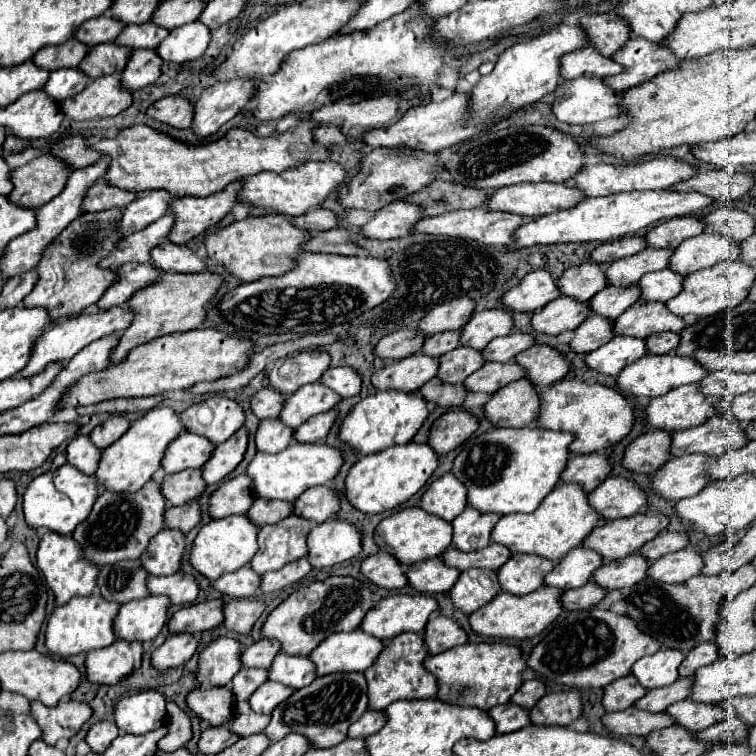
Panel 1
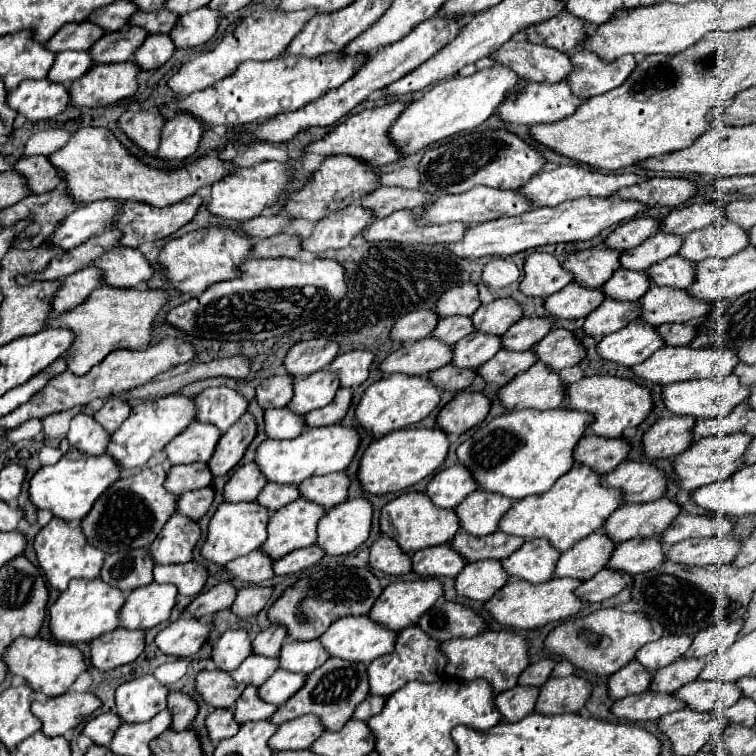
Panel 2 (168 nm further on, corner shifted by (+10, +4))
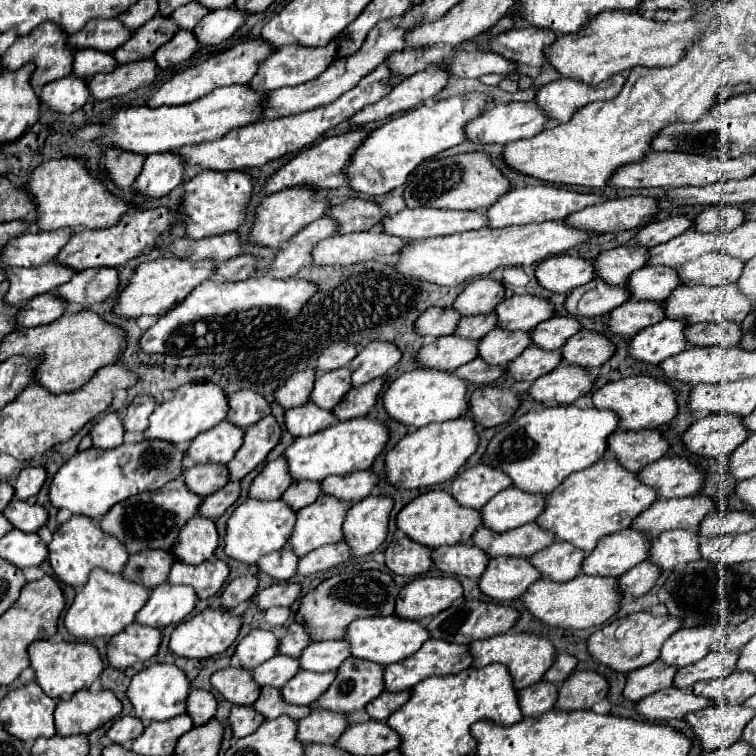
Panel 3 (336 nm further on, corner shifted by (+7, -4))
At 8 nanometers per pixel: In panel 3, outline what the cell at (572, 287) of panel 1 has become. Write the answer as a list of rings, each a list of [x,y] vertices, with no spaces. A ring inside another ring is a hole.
[[[619,246],[613,250],[601,252],[595,260],[595,278],[611,286],[623,286],[633,270],[639,270],[647,264],[647,248],[639,246]]]

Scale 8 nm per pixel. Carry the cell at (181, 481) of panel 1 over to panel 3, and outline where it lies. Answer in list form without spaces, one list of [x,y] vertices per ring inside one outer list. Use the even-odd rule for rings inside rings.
[[[197,464],[189,470],[185,470],[183,478],[185,478],[187,488],[201,498],[217,492],[219,488],[223,488],[229,482],[225,464],[207,464],[207,466]]]

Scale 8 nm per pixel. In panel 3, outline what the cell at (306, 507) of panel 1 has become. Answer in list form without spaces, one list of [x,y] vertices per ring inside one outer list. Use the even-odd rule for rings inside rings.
[[[367,470],[367,472],[351,472],[343,476],[325,478],[321,482],[321,488],[325,496],[333,496],[337,500],[355,504],[365,496],[369,496],[375,484],[377,484],[377,476],[371,470]]]

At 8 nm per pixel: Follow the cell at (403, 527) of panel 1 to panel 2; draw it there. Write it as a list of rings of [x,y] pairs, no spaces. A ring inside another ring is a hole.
[[[408,492],[402,494],[398,498],[394,498],[392,502],[388,502],[382,508],[382,514],[388,514],[394,530],[396,530],[396,540],[400,544],[400,548],[406,552],[416,552],[428,546],[438,546],[438,544],[446,544],[454,538],[454,534],[460,528],[460,522],[456,518],[454,510],[444,510],[432,504],[432,500],[428,498],[428,494],[424,492]]]

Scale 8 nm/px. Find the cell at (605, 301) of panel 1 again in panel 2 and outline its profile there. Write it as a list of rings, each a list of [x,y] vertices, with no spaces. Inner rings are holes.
[[[618,268],[612,278],[604,284],[604,294],[608,298],[614,300],[630,300],[636,302],[640,296],[646,294],[646,290],[650,288],[652,280],[648,278],[646,272],[638,272],[638,270],[624,270]]]

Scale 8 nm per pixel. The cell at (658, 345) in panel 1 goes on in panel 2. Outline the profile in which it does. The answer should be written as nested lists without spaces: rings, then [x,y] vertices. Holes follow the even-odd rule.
[[[678,322],[662,324],[662,326],[658,326],[658,332],[666,340],[666,344],[670,344],[670,346],[690,344],[692,338],[696,336],[696,328],[692,324],[678,324]]]

